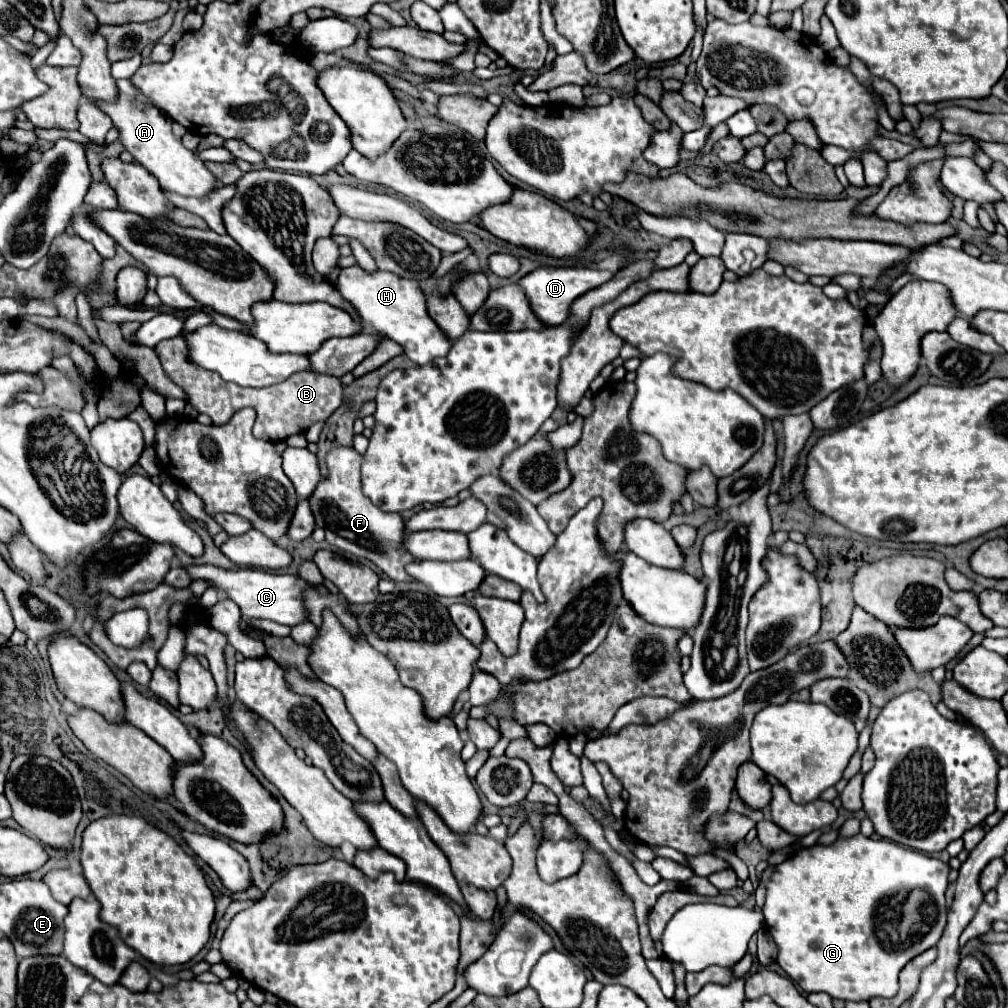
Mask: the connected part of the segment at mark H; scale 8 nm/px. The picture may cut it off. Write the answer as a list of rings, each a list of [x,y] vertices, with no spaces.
[[[350,266],[340,270],[334,286],[342,294],[342,298],[352,304],[362,322],[372,324],[376,332],[398,342],[412,362],[422,366],[426,362],[432,362],[436,356],[448,354],[452,342],[444,338],[444,334],[440,334],[436,322],[432,322],[432,318],[428,316],[426,296],[422,294],[422,290],[418,290],[418,282],[382,270],[376,270],[376,274],[368,274],[362,272],[358,266]]]

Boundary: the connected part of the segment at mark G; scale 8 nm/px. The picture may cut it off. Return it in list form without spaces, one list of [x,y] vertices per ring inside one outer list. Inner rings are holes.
[[[856,834],[852,838],[838,838],[836,842],[824,846],[824,844],[816,844],[812,848],[802,848],[798,850],[792,858],[784,860],[782,864],[774,866],[770,872],[770,878],[766,880],[764,888],[766,888],[766,900],[764,900],[764,918],[766,918],[766,930],[768,934],[774,938],[776,946],[778,946],[778,956],[776,962],[780,964],[780,968],[794,980],[796,986],[800,986],[806,994],[814,994],[814,992],[826,992],[832,998],[840,998],[840,1000],[872,1000],[876,996],[880,998],[892,998],[898,990],[898,974],[900,970],[918,954],[922,954],[924,950],[936,946],[936,942],[940,940],[940,934],[946,926],[946,902],[944,902],[944,894],[948,888],[948,870],[950,866],[930,858],[922,852],[910,850],[906,846],[900,846],[896,842],[884,840],[884,838],[866,838],[862,834]],[[920,888],[924,894],[920,894],[920,908],[914,908],[914,918],[908,918],[904,914],[904,902],[908,902],[908,896],[912,890]]]

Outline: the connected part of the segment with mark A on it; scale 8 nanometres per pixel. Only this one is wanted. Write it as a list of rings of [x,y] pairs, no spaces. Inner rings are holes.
[[[118,96],[112,102],[88,98],[88,102],[96,104],[104,114],[110,116],[112,126],[120,134],[122,146],[136,158],[138,164],[142,164],[152,176],[156,176],[162,188],[182,196],[198,196],[198,198],[214,190],[216,178],[196,156],[196,152],[186,150],[180,138],[172,134],[172,120],[168,118],[168,114],[164,114],[158,108],[138,108],[130,98],[124,98],[124,96]]]

